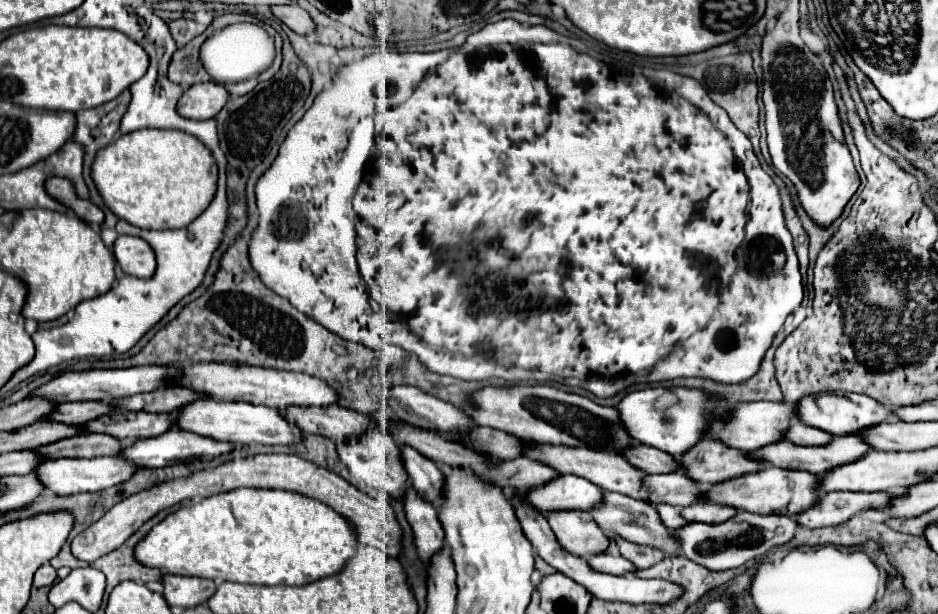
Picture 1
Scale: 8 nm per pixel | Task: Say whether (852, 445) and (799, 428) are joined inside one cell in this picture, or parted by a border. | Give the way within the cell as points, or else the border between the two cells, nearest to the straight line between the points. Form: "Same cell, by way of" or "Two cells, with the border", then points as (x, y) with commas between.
Two cells, with the border (786, 439), (793, 441), (795, 444), (805, 446), (826, 446), (827, 444), (832, 443), (832, 441), (836, 439), (836, 437)

